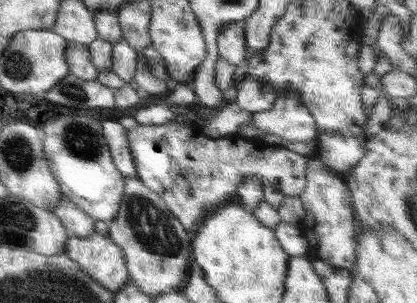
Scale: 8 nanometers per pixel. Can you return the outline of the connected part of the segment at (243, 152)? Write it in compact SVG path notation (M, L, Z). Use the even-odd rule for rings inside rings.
M180 115L161 125L139 124L136 128L127 131L127 139L138 179L162 198L166 208L180 221L184 230L192 234L201 225L200 218L208 212L208 208L215 210L231 200L231 197L237 193L238 186L244 184L244 180L248 177L260 179L263 184L272 186L284 197L299 197L306 188L306 156L285 147L264 144L262 140L249 138L245 134L212 138L205 135L198 124L187 121Z

